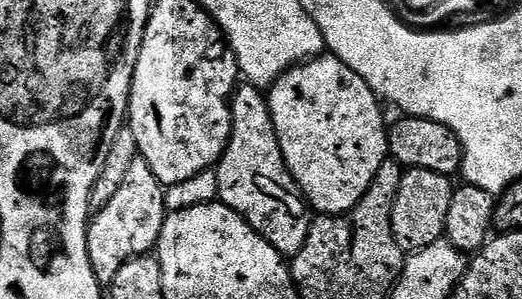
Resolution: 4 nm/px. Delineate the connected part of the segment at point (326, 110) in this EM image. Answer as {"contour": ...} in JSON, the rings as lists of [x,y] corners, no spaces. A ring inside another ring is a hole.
{"contour":[[[321,54],[286,70],[266,95],[282,158],[304,199],[325,216],[349,212],[374,182],[378,166],[389,159],[389,129],[372,87],[337,56]]]}

